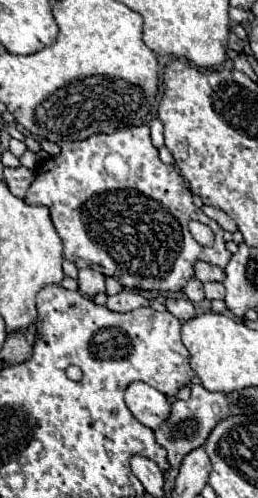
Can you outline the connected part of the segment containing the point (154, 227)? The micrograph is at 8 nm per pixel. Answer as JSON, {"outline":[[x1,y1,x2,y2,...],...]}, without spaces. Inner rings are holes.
{"outline":[[134,126,116,130,112,134,94,134,92,138,62,142,62,152,50,156,36,166,36,180,26,192,26,204,48,206,52,222,64,244,64,256,78,268,94,268,104,276,114,276,124,288,130,290,160,290,160,292,182,292,186,282,194,276,198,260,224,268,232,254,224,246,224,230,204,216,192,202,184,178,174,166,166,166,158,158,158,150,150,142,148,126],[198,220,212,228,214,244,200,246,190,230,188,222]]}

